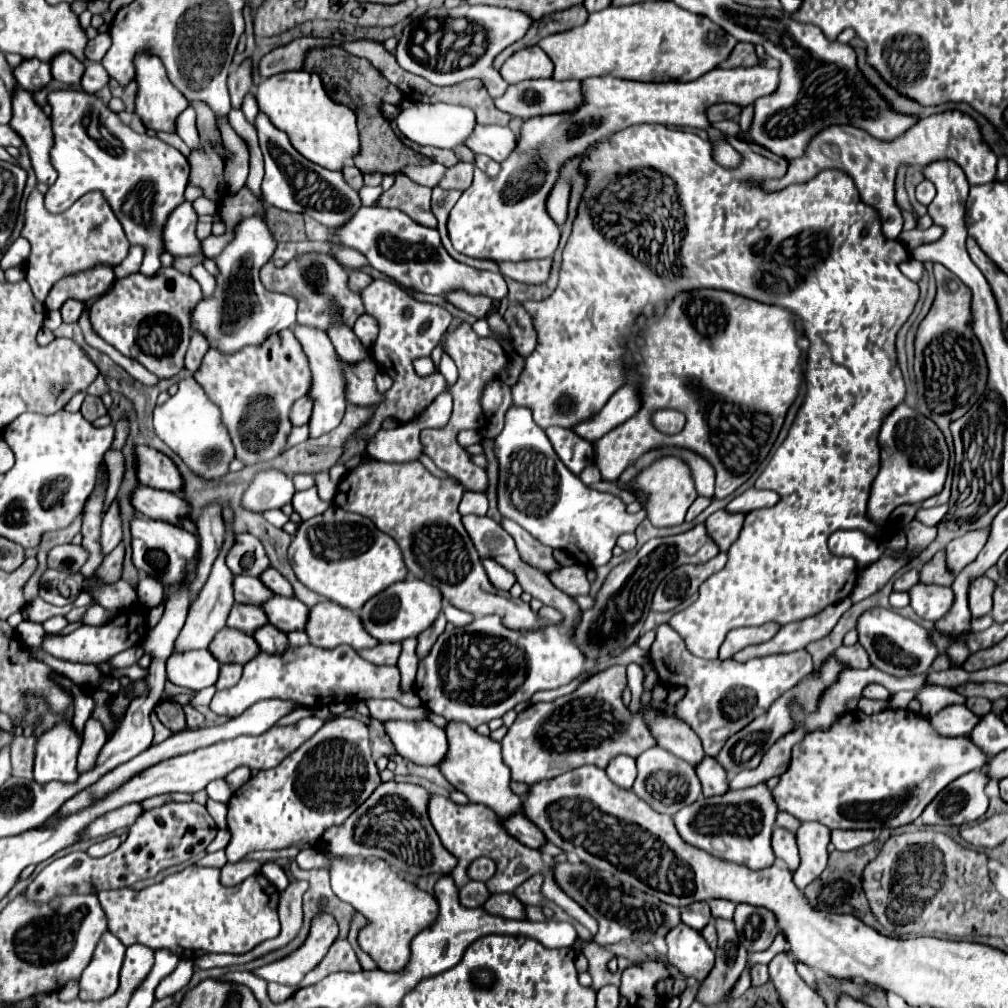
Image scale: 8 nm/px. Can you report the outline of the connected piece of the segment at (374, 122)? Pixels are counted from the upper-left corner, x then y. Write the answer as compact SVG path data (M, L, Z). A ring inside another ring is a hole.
M323 48L323 50L311 50L305 60L305 70L315 72L321 76L323 86L331 100L349 106L357 114L357 126L361 136L361 152L355 156L355 166L361 172L383 172L383 174L399 174L409 164L431 164L431 158L425 158L417 152L413 152L409 146L405 146L399 136L393 132L389 120L381 112L381 104L401 104L403 92L387 82L379 70L375 70L367 60L351 56L343 48Z

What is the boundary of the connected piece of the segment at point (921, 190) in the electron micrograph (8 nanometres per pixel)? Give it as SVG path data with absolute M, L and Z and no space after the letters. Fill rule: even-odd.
M923 180L919 186L916 187L915 197L917 200L928 206L936 195L936 189L933 182L929 182L929 180Z

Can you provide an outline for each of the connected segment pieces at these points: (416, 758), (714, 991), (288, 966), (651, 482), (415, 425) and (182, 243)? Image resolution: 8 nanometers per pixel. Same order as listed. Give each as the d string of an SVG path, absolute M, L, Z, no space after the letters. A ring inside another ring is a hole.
M429 720L423 722L385 722L385 730L391 736L397 754L409 762L421 766L433 766L445 760L449 742L443 728Z
M715 920L719 946L715 950L715 966L705 978L697 1000L703 1004L719 1002L737 982L747 964L747 950L739 942L733 920Z
M323 912L323 914L315 916L311 934L297 952L293 952L291 956L279 960L279 962L273 962L273 964L267 964L267 966L255 970L255 974L263 976L263 980L267 980L267 982L279 982L279 984L297 988L301 984L301 980L305 978L305 974L323 960L329 946L335 942L337 932L339 932L339 928L331 914Z
M661 458L661 460L657 460L653 466L649 466L647 470L643 470L639 474L637 486L641 490L645 490L645 494L649 498L649 504L645 506L645 510L649 514L649 522L653 526L659 526L659 528L683 524L689 504L697 498L693 480L689 476L689 468L677 458Z
M421 418L409 424L397 426L395 430L379 430L367 446L369 456L383 462L413 462L419 460L423 452L423 444L419 440Z
M185 202L179 208L175 208L175 212L171 212L171 216L165 224L165 232L163 232L165 248L169 254L203 256L201 240L211 236L211 224L197 224L197 220L199 220L199 216L191 202ZM195 228L197 228L199 238L195 234Z

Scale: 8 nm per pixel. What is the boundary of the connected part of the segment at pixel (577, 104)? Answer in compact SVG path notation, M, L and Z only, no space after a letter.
M549 78L549 80L525 80L525 82L519 82L515 86L509 86L501 98L495 98L495 106L511 116L519 116L525 120L535 118L535 116L545 116L545 114L563 114L563 112L577 110L585 104L585 94L581 88L583 86L579 80L569 80L569 82L557 82L553 78Z

